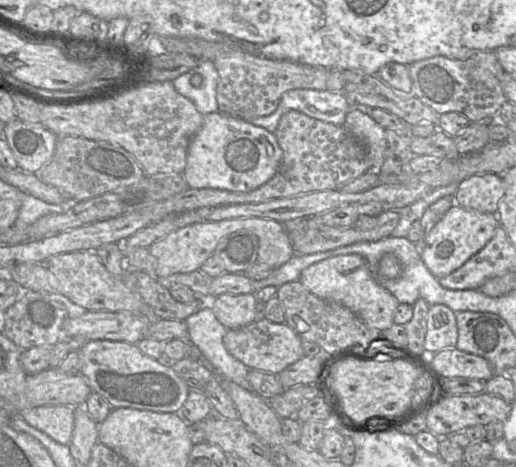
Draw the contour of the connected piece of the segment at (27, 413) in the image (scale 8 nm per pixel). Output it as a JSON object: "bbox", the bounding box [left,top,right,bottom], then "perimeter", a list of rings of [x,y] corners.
{"bbox":[20,406,74,445],"perimeter":[[[41,406],[27,409],[20,416],[57,443],[69,445],[74,427],[74,407]]]}

